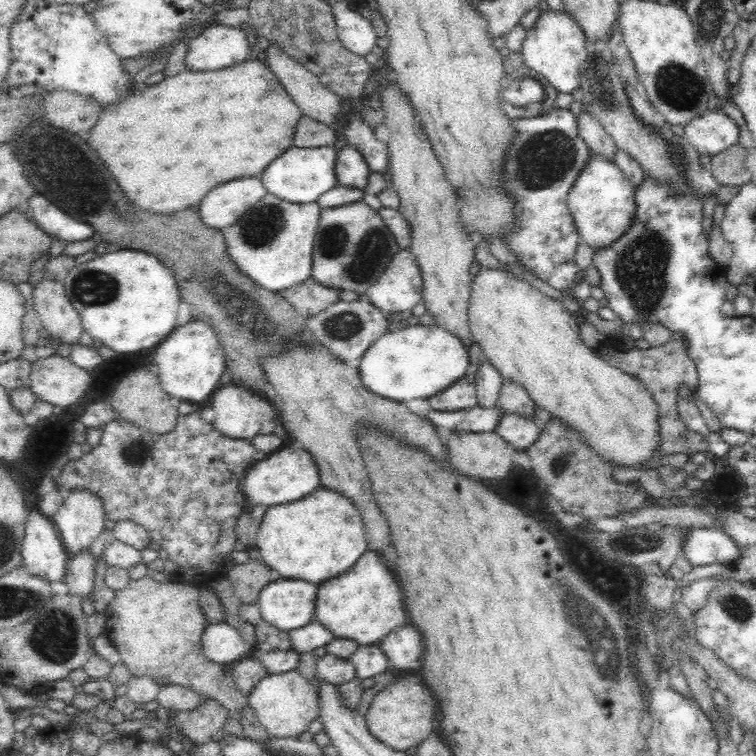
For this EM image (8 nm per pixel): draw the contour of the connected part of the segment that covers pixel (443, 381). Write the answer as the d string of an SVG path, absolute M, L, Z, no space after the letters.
M418 324L386 331L368 347L357 370L368 391L402 403L412 398L428 398L452 386L467 373L469 365L468 352L458 337L435 324Z

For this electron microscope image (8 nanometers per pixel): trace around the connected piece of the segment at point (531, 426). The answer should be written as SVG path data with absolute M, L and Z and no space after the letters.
M505 411L502 412L502 418L496 424L494 432L512 445L516 451L524 451L528 446L532 446L540 434L532 418Z

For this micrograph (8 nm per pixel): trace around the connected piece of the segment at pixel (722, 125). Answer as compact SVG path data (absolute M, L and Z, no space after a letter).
M706 110L702 116L685 124L683 137L698 154L713 157L729 146L738 144L739 128L736 121L723 110Z

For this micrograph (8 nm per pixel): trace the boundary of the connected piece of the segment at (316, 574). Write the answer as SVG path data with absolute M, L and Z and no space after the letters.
M324 486L307 494L301 500L268 508L256 537L256 546L262 562L277 570L282 578L294 578L319 585L321 582L346 572L354 562L368 551L363 520L348 497Z

